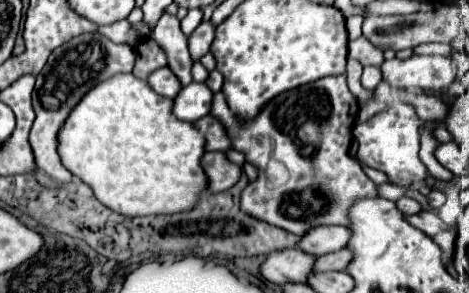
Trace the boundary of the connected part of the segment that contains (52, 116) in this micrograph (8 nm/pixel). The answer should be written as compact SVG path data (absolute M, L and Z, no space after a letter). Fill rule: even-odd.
M84 33L62 47L58 47L50 57L44 69L36 77L36 85L32 91L32 109L36 113L36 119L30 129L30 147L34 153L34 161L40 171L44 171L48 177L60 181L60 183L70 183L72 173L60 165L60 157L56 151L56 139L58 139L58 125L66 119L66 113L82 99L82 93L86 89L94 87L98 81L104 81L106 77L112 77L114 73L130 73L134 67L136 55L130 45L116 45L104 35L98 33Z

